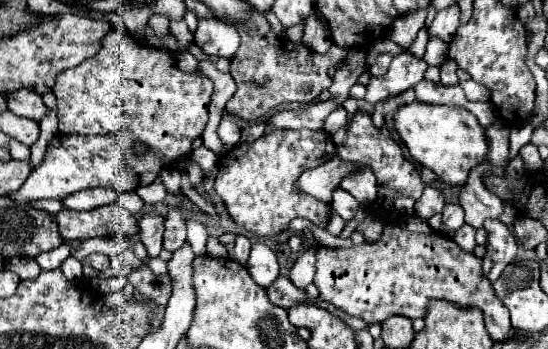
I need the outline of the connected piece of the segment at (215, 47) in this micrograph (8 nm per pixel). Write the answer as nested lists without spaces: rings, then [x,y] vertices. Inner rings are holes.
[[[201,19],[195,31],[195,43],[215,57],[233,57],[241,45],[241,33],[237,27],[219,19]]]

